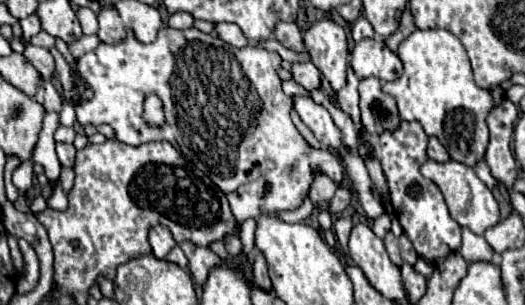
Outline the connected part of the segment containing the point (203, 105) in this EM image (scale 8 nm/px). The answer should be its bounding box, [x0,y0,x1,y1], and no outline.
[75,27,343,222]

